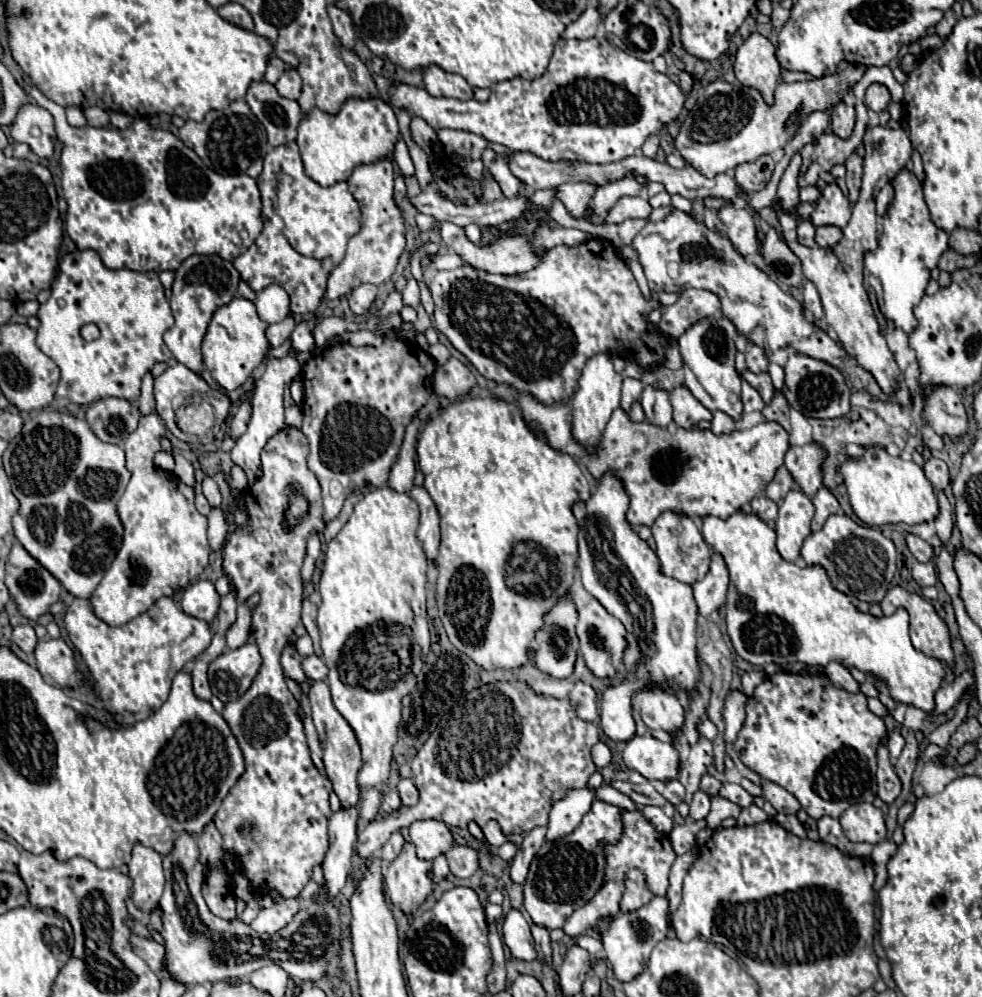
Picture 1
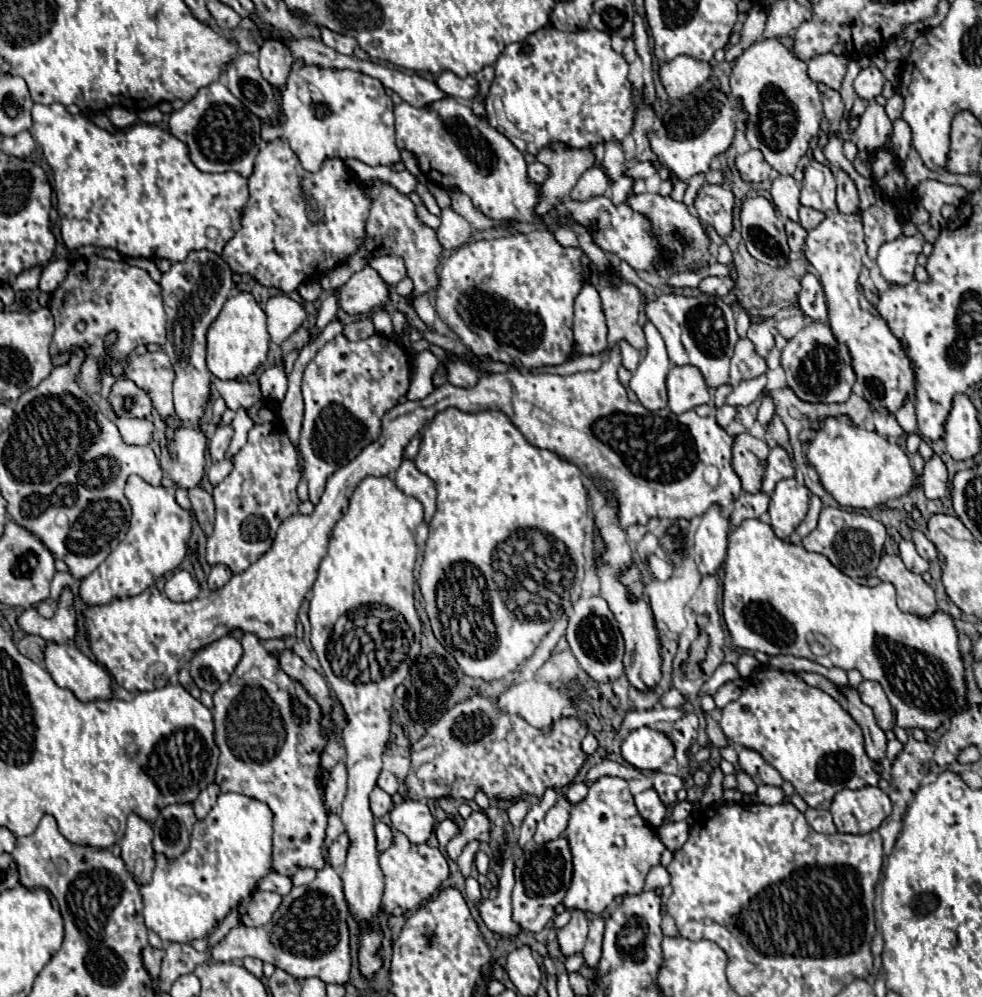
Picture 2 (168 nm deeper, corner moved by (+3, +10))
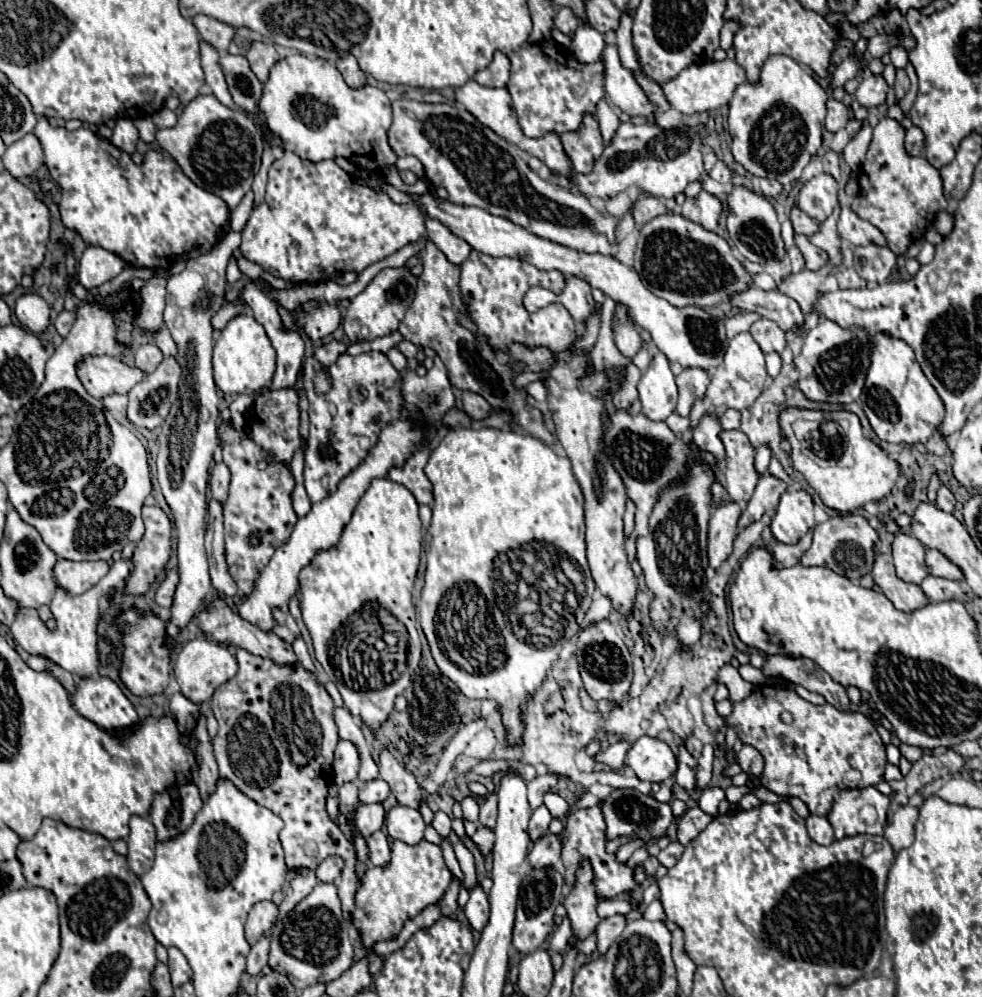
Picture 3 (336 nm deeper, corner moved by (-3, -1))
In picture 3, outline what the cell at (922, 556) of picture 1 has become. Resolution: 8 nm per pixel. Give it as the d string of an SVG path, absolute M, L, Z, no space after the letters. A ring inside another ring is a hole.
M927 549L927 567L929 567L929 573L935 577L955 579L955 581L963 579L963 571L937 549Z

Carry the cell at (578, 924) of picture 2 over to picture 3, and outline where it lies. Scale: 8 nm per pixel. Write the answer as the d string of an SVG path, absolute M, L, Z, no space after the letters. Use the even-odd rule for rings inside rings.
M587 859L579 863L575 873L575 883L567 893L563 905L567 909L567 917L571 919L573 935L579 935L579 941L583 941L589 933L595 931L601 919L597 917L597 911L595 911L597 893L593 885L593 869Z

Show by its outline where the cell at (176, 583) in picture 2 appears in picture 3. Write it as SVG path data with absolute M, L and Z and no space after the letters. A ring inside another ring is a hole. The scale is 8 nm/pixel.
M169 569L165 579L161 581L161 585L155 591L155 603L159 607L171 607L171 599L173 599L173 591L175 591L175 583L177 583L177 571Z

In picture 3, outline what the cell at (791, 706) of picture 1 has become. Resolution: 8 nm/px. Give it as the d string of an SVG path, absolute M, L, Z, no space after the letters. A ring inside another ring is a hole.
M759 685L749 697L733 703L733 711L725 717L727 725L737 729L743 743L753 745L765 759L761 785L777 795L799 797L807 803L813 815L827 815L835 791L849 769L857 769L863 775L863 785L875 785L883 777L887 763L885 745L871 725L871 721L859 711L839 711L833 705L813 705L801 699L793 689ZM789 711L793 723L783 723L779 715Z

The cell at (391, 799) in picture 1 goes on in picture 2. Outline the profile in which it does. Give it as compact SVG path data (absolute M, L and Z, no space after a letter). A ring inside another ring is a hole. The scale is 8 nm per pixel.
M379 786L371 792L371 808L373 808L373 814L377 816L377 820L383 816L383 814L387 814L391 808L393 808L393 798L385 792L385 790L381 790Z

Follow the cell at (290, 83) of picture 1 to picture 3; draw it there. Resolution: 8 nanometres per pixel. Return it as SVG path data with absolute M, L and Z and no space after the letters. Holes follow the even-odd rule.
M253 41L245 57L247 57L249 65L251 65L251 71L257 75L259 81L267 79L269 69L281 59L281 55L275 49L275 45L273 43L265 43L265 41Z

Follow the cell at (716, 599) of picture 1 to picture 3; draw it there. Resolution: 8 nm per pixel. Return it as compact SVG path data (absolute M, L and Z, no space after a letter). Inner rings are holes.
M729 501L719 505L709 519L709 567L717 569L727 555L731 555L733 541L737 537L737 521L741 509L737 503Z

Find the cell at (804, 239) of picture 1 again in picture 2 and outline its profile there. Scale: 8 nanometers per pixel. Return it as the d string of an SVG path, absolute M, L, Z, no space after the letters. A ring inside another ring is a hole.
M785 220L785 230L787 230L791 252L801 250L805 244L805 238L807 238L807 230L799 222L793 222L793 220Z

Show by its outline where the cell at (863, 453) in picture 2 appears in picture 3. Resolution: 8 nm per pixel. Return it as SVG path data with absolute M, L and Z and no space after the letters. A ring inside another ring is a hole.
M787 407L787 409L783 409L783 411L779 413L779 427L781 427L783 435L787 437L787 441L791 443L791 453L789 453L789 457L791 457L793 469L799 471L799 473L805 477L805 481L819 493L821 501L823 501L827 507L837 509L837 511L841 511L841 513L851 513L851 511L855 511L857 507L861 507L863 503L867 503L867 501L879 501L879 499L887 497L887 495L893 491L893 487L895 487L895 483L897 483L897 479L899 479L899 475L901 475L901 467L899 467L895 461L891 461L879 445L875 445L871 439L863 437L863 433L861 433L861 423L859 423L859 417L857 417L855 413L847 413L847 411L823 413L823 419L847 419L847 421L849 421L847 441L849 441L849 445L851 445L851 449L853 449L853 465L851 465L851 467L819 467L815 461L811 461L811 459L807 459L805 455L801 455L801 451L799 451L799 441L797 441L795 435L793 435L791 423L793 423L795 419L811 419L811 417L807 417L807 413L809 413L807 409Z

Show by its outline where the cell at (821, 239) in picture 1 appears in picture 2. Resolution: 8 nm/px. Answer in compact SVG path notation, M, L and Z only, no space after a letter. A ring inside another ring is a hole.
M807 206L799 208L799 222L805 230L817 228L823 220L825 220L825 214L819 212L819 210L813 210L813 208L807 208Z

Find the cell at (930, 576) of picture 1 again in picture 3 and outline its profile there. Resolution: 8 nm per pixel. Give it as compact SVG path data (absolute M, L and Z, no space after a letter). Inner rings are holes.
M897 533L891 547L893 565L899 579L907 583L921 583L929 575L925 565L925 547L919 539L905 533Z

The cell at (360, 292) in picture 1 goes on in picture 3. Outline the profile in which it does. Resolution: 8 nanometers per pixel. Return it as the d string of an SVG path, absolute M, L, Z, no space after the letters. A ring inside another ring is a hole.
M387 267L379 271L375 279L369 283L369 287L351 299L351 305L345 313L343 329L349 341L373 341L377 337L385 337L397 331L401 319L405 317L405 311L411 307L415 299L415 289L417 289L417 275L413 275L411 269Z

